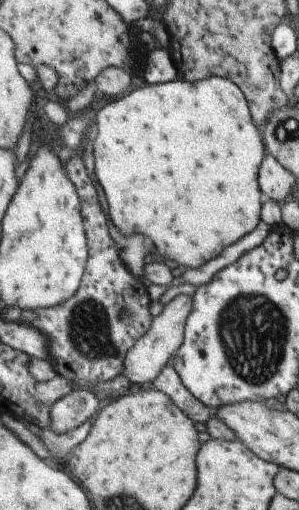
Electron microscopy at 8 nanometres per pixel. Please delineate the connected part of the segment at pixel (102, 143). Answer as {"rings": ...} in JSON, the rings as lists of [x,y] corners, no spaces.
{"rings":[[[210,77],[202,81],[191,82],[178,78],[168,82],[162,82],[156,85],[148,84],[144,87],[137,88],[126,96],[110,101],[97,112],[97,122],[93,140],[95,143],[95,174],[99,180],[101,192],[106,195],[108,213],[113,225],[118,227],[124,235],[151,238],[156,248],[156,255],[148,254],[146,264],[151,262],[164,262],[166,260],[175,261],[177,264],[188,266],[189,268],[202,267],[215,257],[222,255],[225,249],[238,243],[242,237],[252,233],[261,222],[261,213],[263,204],[266,200],[260,184],[258,183],[258,171],[262,161],[265,161],[266,147],[260,135],[260,129],[256,127],[257,122],[253,119],[249,106],[249,99],[241,87],[238,87],[234,80],[223,77]]]}

